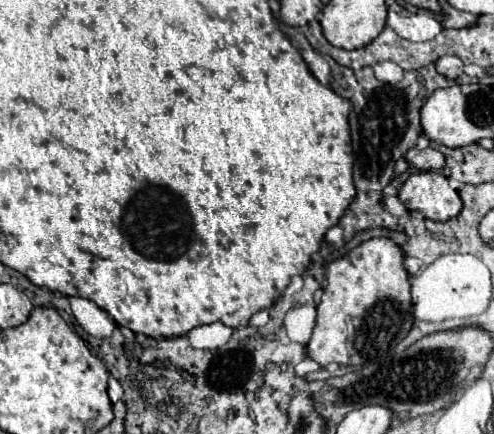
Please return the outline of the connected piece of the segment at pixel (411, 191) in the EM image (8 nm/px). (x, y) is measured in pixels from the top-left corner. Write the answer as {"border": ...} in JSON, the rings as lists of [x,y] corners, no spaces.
{"border":[[[417,172],[411,174],[407,178],[407,182],[401,186],[399,190],[399,200],[407,206],[407,210],[411,212],[419,212],[429,220],[435,222],[447,222],[451,218],[455,218],[461,212],[461,198],[457,194],[457,190],[453,190],[449,186],[449,180],[437,172]]]}

